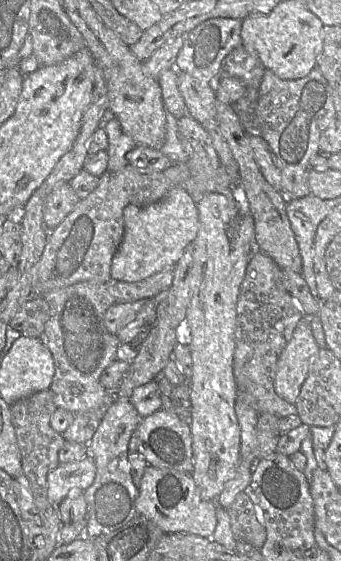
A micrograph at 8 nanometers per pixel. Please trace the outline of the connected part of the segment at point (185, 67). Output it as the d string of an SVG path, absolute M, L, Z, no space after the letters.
M216 17L207 19L184 36L183 46L174 69L199 80L215 82L219 78L222 62L235 48L242 46L241 19Z

